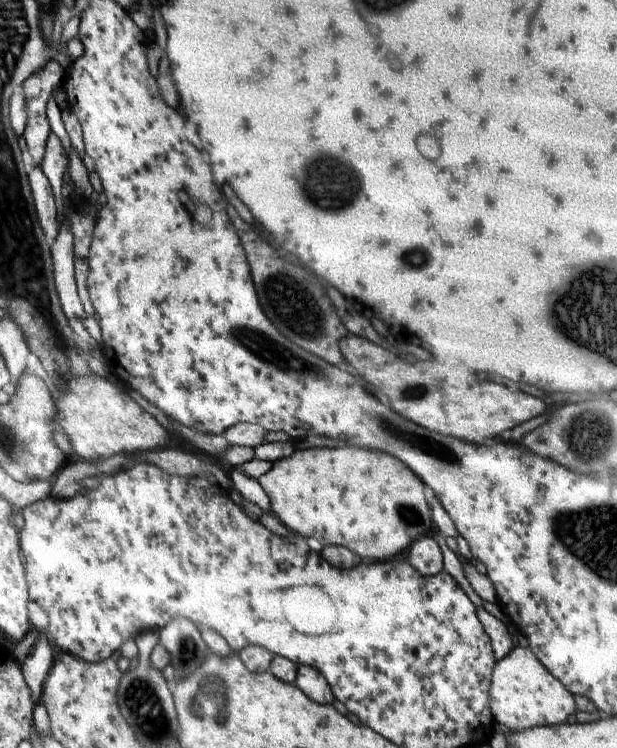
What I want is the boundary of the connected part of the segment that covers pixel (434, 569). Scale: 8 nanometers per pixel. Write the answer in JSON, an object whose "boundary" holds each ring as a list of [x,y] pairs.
{"boundary":[[[432,533],[415,540],[402,556],[422,576],[436,576],[444,571],[442,552]]]}

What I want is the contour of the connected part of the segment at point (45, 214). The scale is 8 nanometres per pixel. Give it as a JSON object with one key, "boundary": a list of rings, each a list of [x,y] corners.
{"boundary":[[[35,165],[27,176],[38,222],[43,228],[46,240],[52,242],[59,232],[58,210],[54,202],[52,186],[39,166]]]}

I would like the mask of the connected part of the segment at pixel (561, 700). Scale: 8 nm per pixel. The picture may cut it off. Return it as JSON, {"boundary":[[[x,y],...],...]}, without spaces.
{"boundary":[[[514,647],[508,656],[497,661],[490,679],[489,695],[496,724],[508,726],[512,732],[558,726],[573,720],[578,711],[575,696],[538,662],[529,647]]]}

